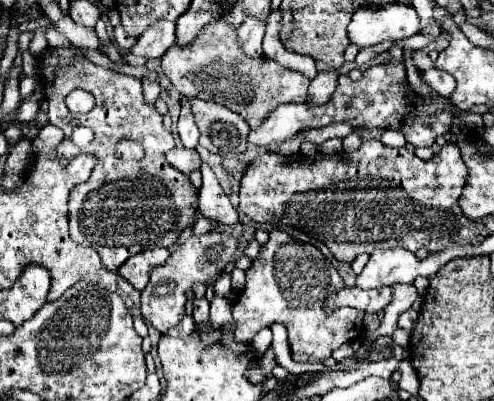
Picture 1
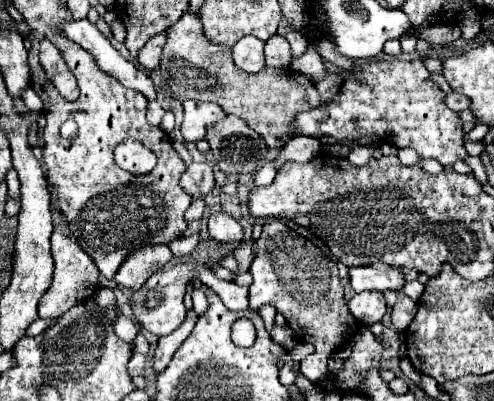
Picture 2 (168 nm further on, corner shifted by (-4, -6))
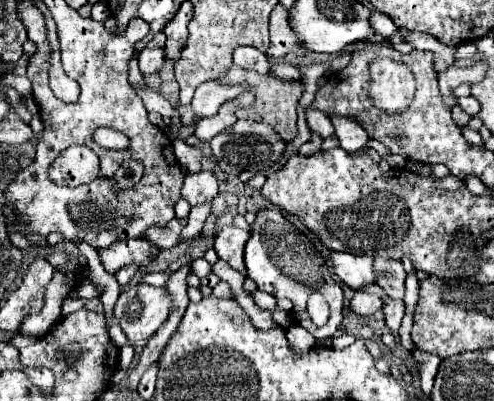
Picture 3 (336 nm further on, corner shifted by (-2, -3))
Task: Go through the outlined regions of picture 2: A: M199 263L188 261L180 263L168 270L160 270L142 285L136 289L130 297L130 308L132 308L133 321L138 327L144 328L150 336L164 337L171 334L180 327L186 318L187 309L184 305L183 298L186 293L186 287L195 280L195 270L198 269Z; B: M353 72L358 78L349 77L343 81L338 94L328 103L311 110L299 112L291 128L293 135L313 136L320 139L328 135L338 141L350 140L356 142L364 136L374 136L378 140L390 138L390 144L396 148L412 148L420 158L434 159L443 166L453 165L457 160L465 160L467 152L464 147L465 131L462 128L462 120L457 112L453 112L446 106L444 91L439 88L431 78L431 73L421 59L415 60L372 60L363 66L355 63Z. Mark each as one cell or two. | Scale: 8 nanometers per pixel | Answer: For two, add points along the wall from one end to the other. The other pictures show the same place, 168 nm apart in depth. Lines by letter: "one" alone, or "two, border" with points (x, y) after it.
A: one
B: one

